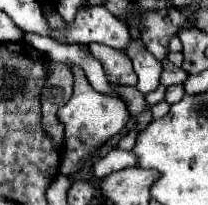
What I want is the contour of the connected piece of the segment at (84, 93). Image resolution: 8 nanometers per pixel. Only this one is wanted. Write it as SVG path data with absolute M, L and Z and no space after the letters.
M71 65L71 73L75 77L75 91L73 97L69 99L67 105L63 105L57 111L57 119L63 123L65 127L65 145L63 145L63 155L61 155L61 167L59 173L61 175L73 175L77 171L83 169L83 165L87 163L87 159L91 159L91 155L103 145L107 143L111 137L115 137L129 121L129 111L127 105L117 99L117 97L107 97L97 93L83 71L77 71L77 65Z

